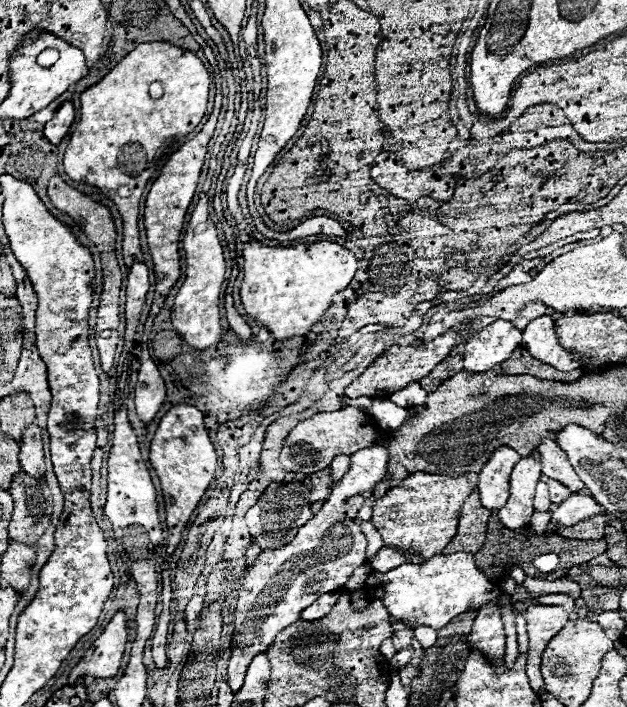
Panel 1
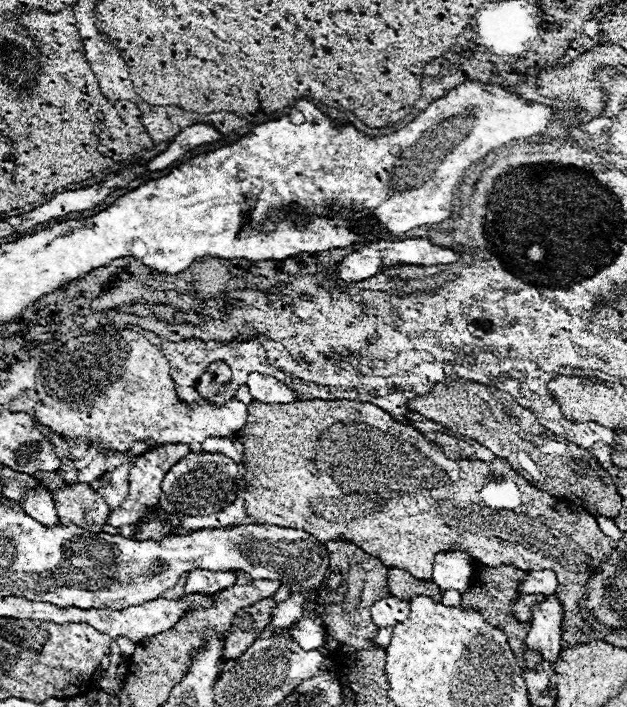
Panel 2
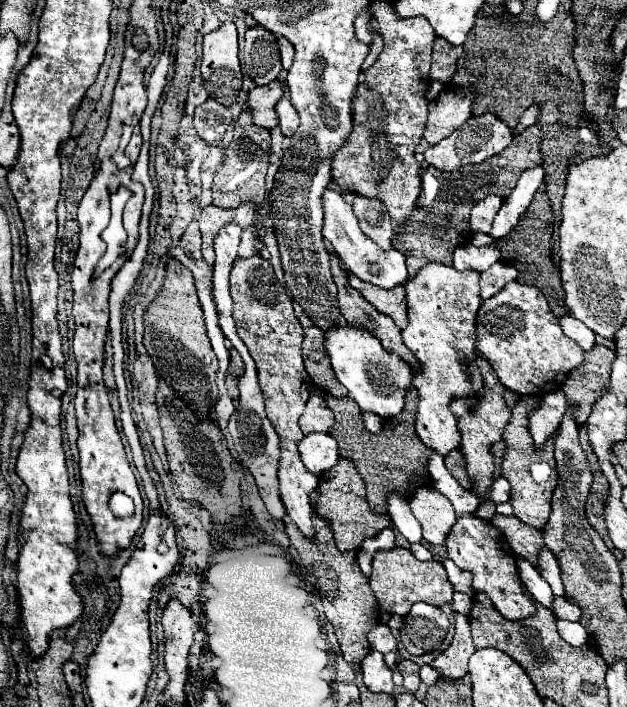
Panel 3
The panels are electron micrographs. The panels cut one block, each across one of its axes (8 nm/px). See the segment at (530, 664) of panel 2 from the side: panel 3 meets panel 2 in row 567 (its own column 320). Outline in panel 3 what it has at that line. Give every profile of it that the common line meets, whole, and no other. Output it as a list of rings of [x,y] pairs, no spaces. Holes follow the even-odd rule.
[[[340,458],[338,464],[322,476],[318,476],[318,488],[320,488],[320,498],[318,498],[318,514],[326,516],[332,522],[334,530],[334,540],[342,550],[358,550],[362,542],[374,534],[378,534],[382,528],[390,526],[388,516],[384,514],[374,514],[366,502],[366,484],[356,472],[356,466],[350,458]]]

